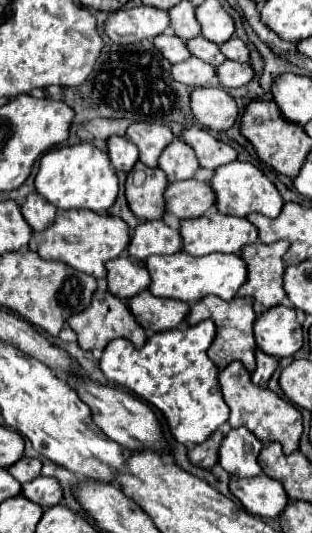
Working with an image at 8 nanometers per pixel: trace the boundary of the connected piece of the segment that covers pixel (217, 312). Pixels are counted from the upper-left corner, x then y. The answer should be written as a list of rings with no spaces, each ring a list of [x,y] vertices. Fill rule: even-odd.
[[[203,297],[199,299],[197,303],[193,303],[189,307],[189,313],[187,313],[187,319],[191,319],[193,323],[199,323],[203,319],[211,319],[215,325],[217,325],[217,335],[215,335],[215,341],[211,343],[209,347],[209,359],[213,363],[217,363],[219,367],[221,365],[227,365],[231,361],[241,361],[251,373],[255,371],[255,339],[253,339],[253,323],[255,323],[255,311],[253,311],[253,299],[249,297],[233,297],[231,301],[223,301],[219,297]],[[219,351],[223,353],[223,359],[219,357]]]

